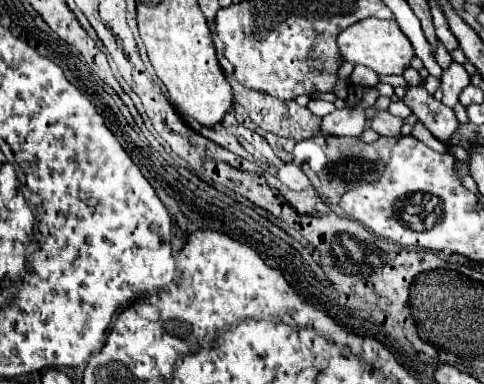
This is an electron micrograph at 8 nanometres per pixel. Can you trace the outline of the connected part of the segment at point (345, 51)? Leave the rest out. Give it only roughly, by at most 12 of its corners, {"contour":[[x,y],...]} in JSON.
{"contour":[[395,22],[345,28],[339,52],[379,76],[403,74],[413,46]]}

